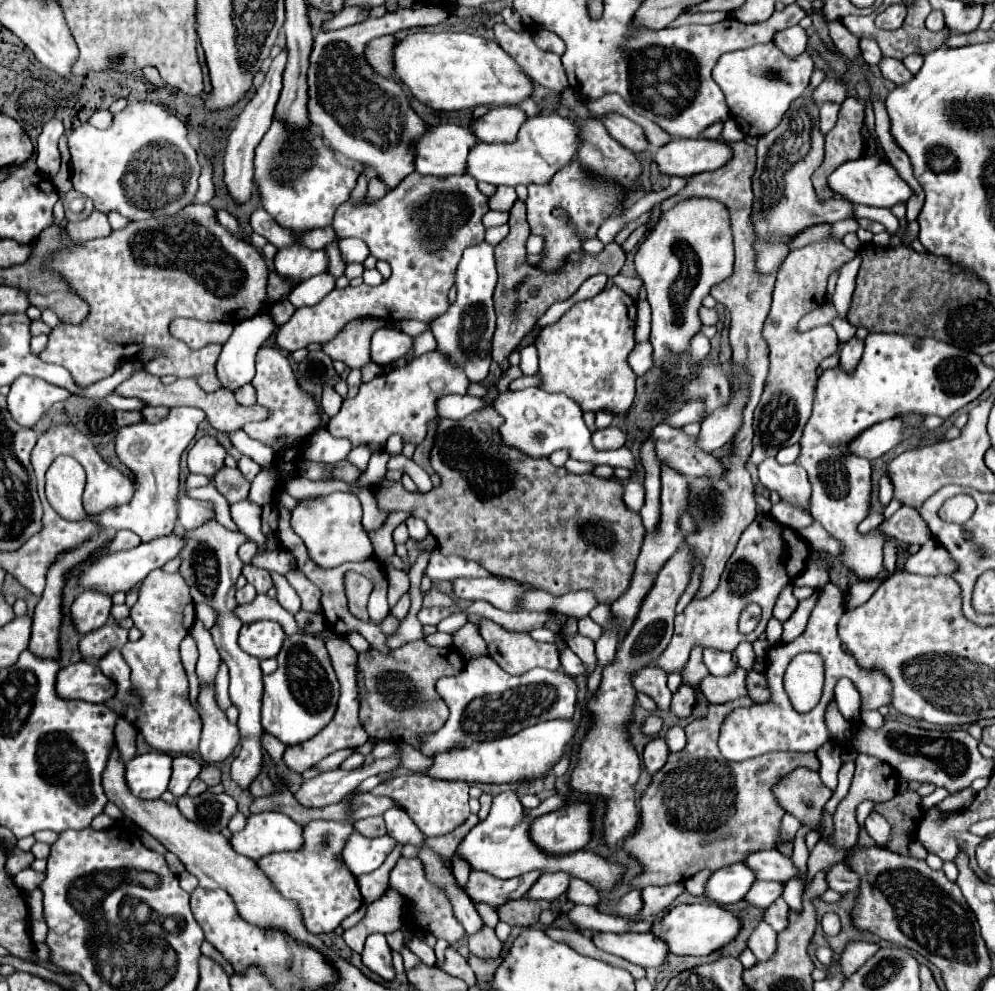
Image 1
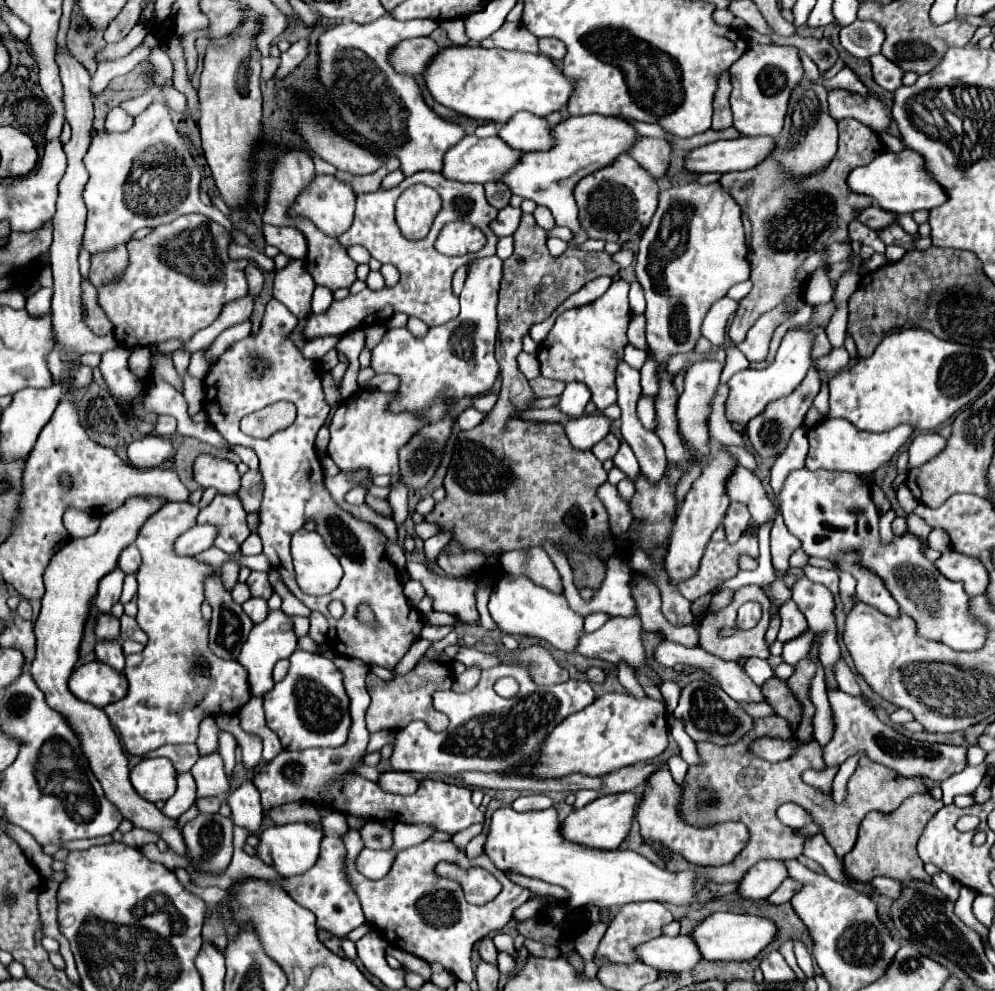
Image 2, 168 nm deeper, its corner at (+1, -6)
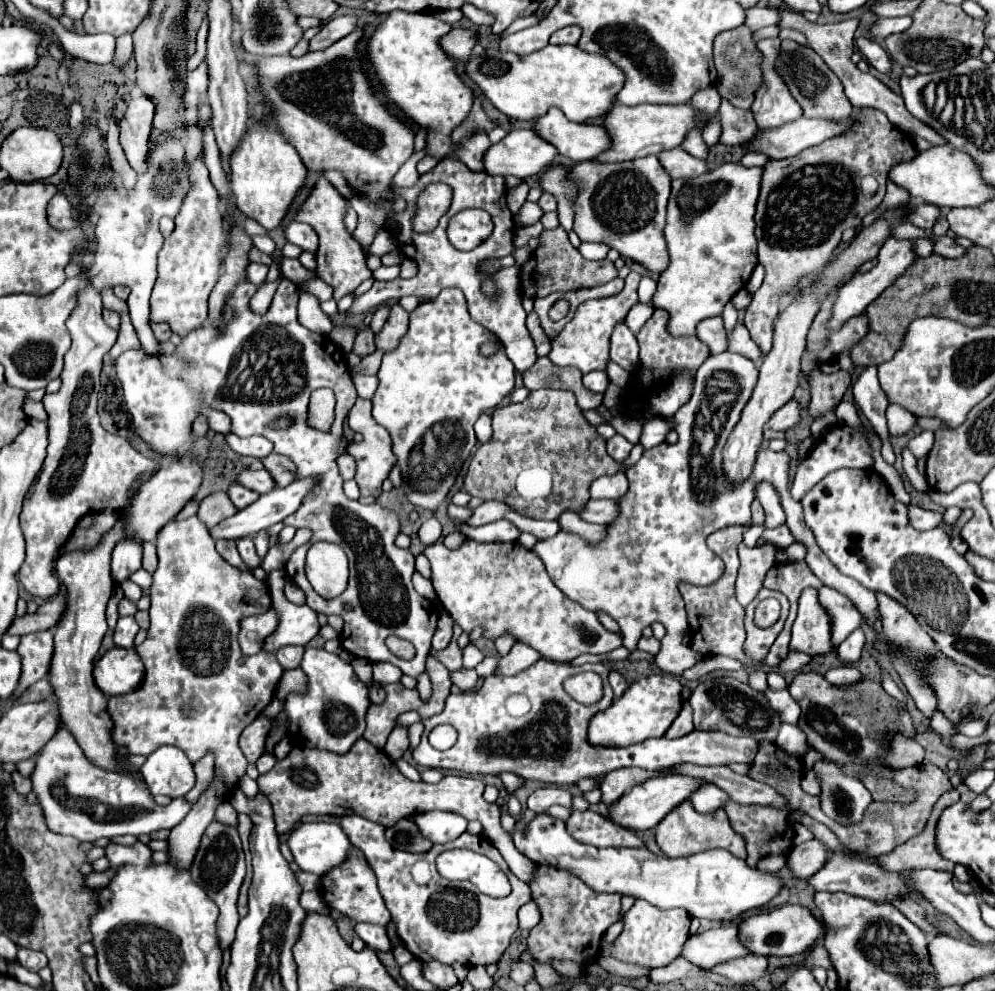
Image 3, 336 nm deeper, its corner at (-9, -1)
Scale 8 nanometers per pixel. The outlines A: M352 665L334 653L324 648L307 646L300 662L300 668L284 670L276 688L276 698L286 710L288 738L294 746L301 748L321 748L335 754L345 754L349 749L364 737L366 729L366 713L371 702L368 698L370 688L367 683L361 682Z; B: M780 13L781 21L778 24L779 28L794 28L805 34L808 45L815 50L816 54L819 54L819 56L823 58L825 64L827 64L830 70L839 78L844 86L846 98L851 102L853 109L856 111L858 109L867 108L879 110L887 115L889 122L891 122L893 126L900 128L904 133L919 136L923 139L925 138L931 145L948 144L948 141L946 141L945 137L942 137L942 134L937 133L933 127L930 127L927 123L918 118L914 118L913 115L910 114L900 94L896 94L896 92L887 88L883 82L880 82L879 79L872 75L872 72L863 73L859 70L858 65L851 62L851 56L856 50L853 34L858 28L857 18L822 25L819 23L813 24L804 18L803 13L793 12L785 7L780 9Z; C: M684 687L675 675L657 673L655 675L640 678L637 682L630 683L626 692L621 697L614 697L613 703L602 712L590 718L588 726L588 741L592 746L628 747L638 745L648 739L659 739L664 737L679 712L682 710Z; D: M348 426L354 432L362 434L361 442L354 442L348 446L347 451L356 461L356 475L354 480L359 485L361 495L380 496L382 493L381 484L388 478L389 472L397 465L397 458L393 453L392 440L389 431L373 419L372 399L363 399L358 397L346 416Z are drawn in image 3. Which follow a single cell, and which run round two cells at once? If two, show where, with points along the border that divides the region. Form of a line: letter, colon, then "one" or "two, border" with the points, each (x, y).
A: two, border (300, 668), (305, 675), (306, 688), (304, 691), (292, 692), (285, 699), (283, 705)
B: one
C: one
D: one

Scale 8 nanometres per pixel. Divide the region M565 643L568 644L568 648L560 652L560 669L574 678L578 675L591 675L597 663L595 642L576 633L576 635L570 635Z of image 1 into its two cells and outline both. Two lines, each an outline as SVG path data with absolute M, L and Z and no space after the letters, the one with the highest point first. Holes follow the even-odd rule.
M576 633L576 635L570 635L568 641L565 643L568 644L568 648L570 648L572 652L576 653L576 655L582 659L584 665L586 665L586 676L591 675L596 668L597 663L595 642L591 641L591 639L586 636L580 635L580 633Z
M566 648L560 652L561 670L564 670L566 674L571 677L578 677L578 675L585 675L587 673L586 665L584 665L582 659L572 652L570 648Z

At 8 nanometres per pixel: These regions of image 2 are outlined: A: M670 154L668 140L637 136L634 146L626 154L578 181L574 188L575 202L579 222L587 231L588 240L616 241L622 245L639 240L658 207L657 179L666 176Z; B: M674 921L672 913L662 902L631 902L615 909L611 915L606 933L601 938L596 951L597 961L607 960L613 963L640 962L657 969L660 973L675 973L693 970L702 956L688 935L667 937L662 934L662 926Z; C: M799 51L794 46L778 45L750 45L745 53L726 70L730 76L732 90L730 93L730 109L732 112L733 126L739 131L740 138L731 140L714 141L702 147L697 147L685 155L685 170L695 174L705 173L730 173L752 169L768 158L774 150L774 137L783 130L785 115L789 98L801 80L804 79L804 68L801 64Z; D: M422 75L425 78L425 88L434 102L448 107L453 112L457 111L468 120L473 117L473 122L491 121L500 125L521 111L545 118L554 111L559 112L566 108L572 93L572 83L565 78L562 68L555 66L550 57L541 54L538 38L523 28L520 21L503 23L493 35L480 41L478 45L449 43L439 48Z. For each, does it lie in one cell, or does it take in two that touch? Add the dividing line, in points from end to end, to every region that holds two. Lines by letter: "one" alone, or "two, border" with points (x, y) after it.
A: two, border (627, 152), (641, 165), (656, 180)
B: two, border (662, 934), (641, 942), (633, 950), (638, 961)
C: two, border (740, 136), (770, 135), (773, 138)
D: two, border (480, 44), (485, 47), (497, 47), (540, 54)

